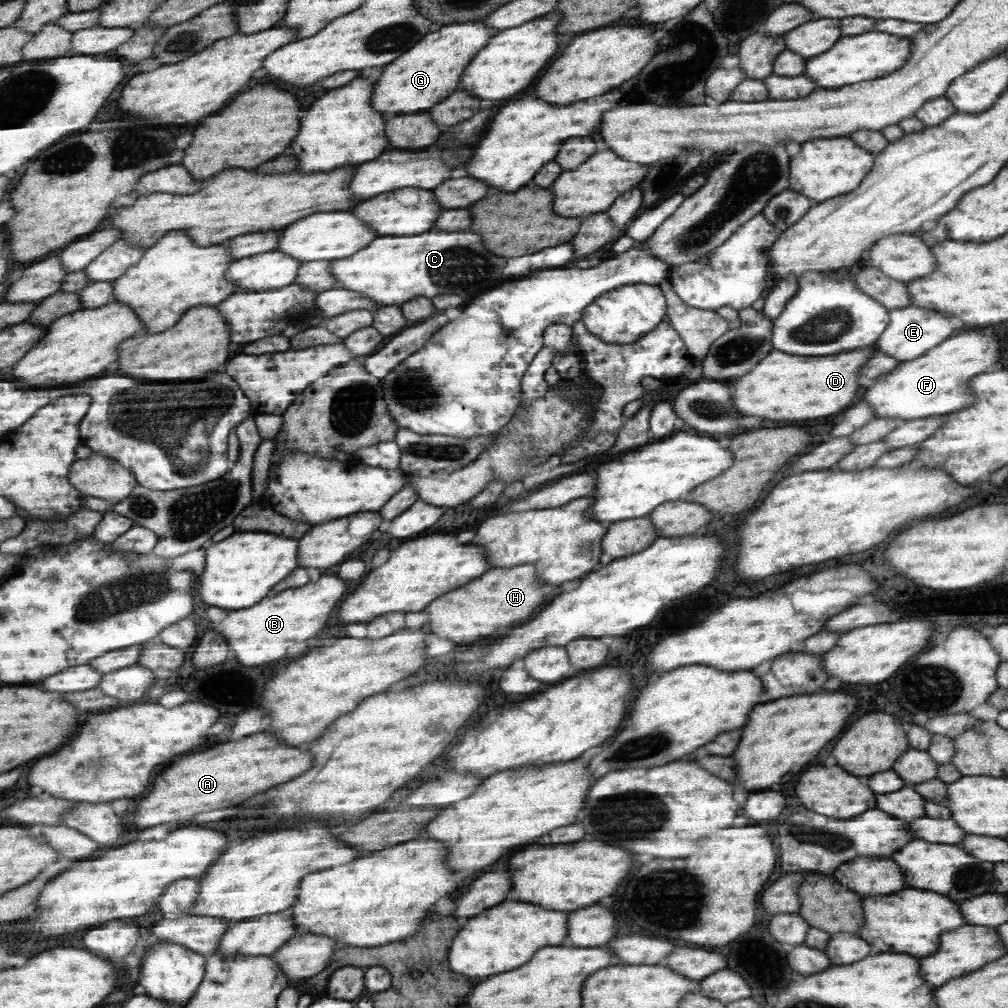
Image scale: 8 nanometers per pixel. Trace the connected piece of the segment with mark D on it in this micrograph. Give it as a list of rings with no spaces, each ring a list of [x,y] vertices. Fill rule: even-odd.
[[[874,348],[854,350],[838,356],[790,356],[772,350],[750,374],[730,382],[734,404],[742,416],[760,416],[768,420],[814,420],[848,408],[858,392],[856,372],[864,366]]]

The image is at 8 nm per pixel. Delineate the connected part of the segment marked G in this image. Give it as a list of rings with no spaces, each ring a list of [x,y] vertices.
[[[482,22],[442,26],[438,32],[430,32],[426,40],[417,43],[382,70],[375,82],[378,88],[374,90],[374,108],[380,108],[389,117],[422,113],[436,106],[458,88],[458,80],[466,64],[482,46],[486,46],[492,34],[496,34],[496,30],[486,28]]]

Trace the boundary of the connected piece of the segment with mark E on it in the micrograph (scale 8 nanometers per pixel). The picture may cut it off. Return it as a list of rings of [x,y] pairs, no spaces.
[[[908,306],[906,308],[894,309],[890,312],[889,326],[886,327],[882,340],[878,340],[878,348],[882,348],[884,354],[894,356],[896,360],[906,362],[914,360],[918,356],[933,350],[946,338],[952,336],[952,320],[946,318],[940,312],[932,312],[932,308],[920,308],[920,306]]]

